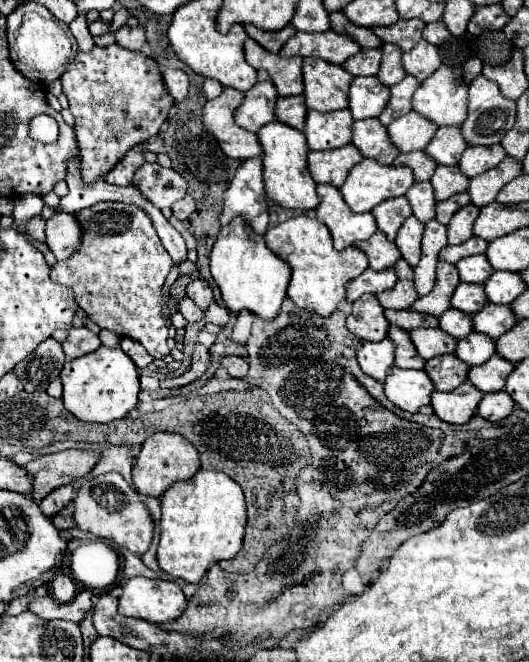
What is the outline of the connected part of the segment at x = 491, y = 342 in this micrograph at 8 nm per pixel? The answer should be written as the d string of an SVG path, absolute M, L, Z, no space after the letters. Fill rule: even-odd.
M471 333L463 339L459 339L457 351L455 355L465 361L467 365L481 365L485 361L489 361L489 357L493 357L495 351L495 339L485 337L483 333Z

